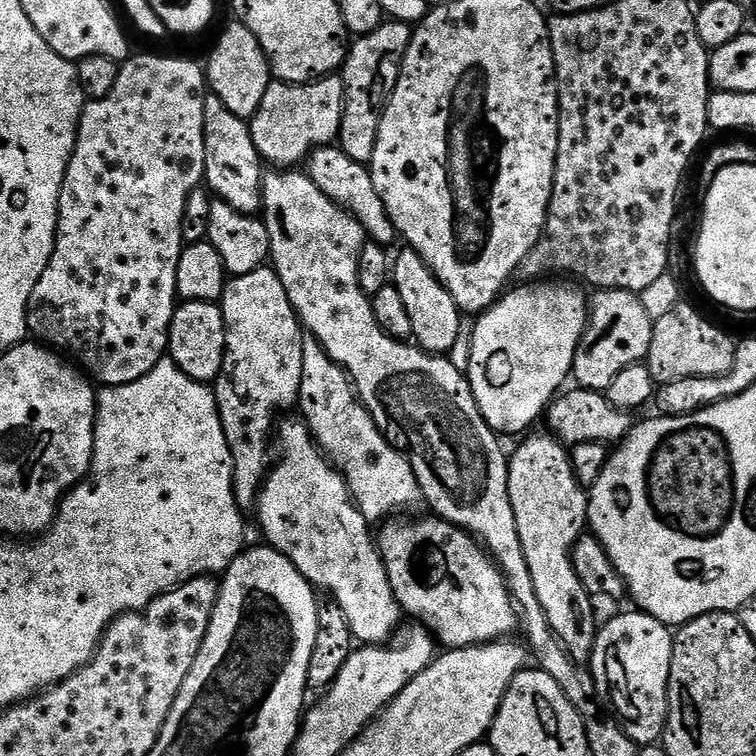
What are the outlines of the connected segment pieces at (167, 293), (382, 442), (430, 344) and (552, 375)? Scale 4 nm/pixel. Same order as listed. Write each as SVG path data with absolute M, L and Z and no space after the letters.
M135 56L120 64L118 82L114 82L114 90L110 90L106 98L88 100L85 103L84 112L80 116L80 125L76 131L76 145L60 191L60 217L56 223L56 245L38 286L34 286L34 294L30 294L28 303L28 331L41 345L51 346L61 353L69 352L73 356L71 357L73 361L80 360L79 367L97 385L114 388L130 382L138 382L138 378L150 374L150 370L154 370L156 363L165 359L168 350L168 331L172 325L172 316L178 307L176 295L178 258L186 247L182 234L186 198L190 198L195 188L201 187L206 162L204 149L205 69L201 65L199 68L192 60L179 60L176 56Z
M309 335L304 337L298 412L301 412L299 415L308 425L308 431L321 453L347 482L348 493L356 501L356 508L370 522L383 522L403 513L400 512L403 508L421 503L418 478L407 455L401 449L394 448L381 434L374 418L360 403L347 372L339 368L326 354L324 347Z
M404 250L400 257L395 257L392 271L390 273L391 283L395 284L398 294L402 294L402 303L410 313L410 326L412 327L412 340L425 352L433 354L448 354L458 339L459 322L462 315L460 307L450 298L446 286L438 282L438 278L428 268L428 263L411 250Z
M528 282L525 288L513 287L475 321L466 375L482 418L497 434L505 432L508 436L519 437L527 433L527 428L547 413L548 405L572 376L574 354L588 328L590 304L586 296L584 300L583 294L568 284L571 283Z

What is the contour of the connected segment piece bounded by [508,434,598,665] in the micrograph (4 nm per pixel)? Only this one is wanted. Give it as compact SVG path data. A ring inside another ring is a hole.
M551 434L531 436L524 438L529 440L519 441L521 444L517 446L516 453L511 453L508 462L510 506L514 506L514 522L518 522L518 538L522 538L522 554L526 554L526 566L530 566L530 578L534 578L538 602L542 602L542 610L546 610L546 618L570 658L587 665L592 658L598 623L596 612L592 609L594 597L588 593L586 586L582 586L582 582L578 582L578 574L574 574L572 547L588 528L588 492L578 482L569 449L561 441Z

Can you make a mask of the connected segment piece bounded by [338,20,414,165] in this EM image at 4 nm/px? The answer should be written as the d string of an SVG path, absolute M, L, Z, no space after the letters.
M388 20L378 30L359 37L349 47L344 60L342 79L344 82L344 113L338 137L338 146L354 162L371 165L374 146L378 142L380 115L388 105L388 97L400 76L400 67L406 50L412 41L413 25L397 20Z

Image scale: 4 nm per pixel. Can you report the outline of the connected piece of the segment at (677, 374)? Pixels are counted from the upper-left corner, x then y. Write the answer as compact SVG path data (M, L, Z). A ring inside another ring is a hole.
M681 302L674 306L674 310L670 310L670 314L665 314L653 323L646 363L657 385L678 382L678 378L714 378L732 371L736 365L736 345L735 339L731 340L718 325L711 324L694 305Z

